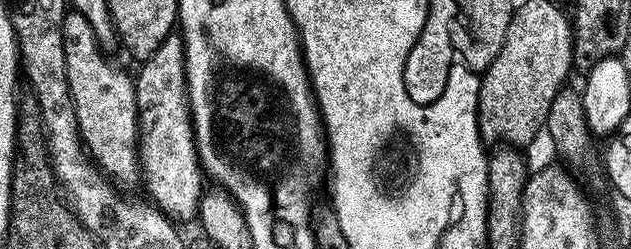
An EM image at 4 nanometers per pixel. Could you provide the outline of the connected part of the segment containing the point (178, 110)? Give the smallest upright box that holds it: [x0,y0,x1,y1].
[133,33,204,220]

